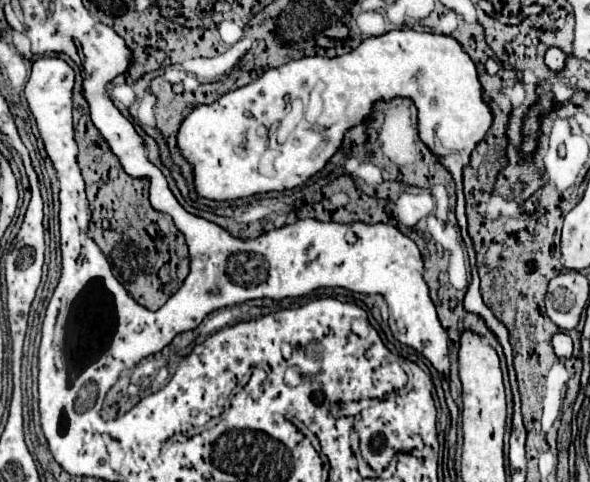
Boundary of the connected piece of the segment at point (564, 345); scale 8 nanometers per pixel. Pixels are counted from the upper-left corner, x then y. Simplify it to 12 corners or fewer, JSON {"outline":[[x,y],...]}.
{"outline":[[567,333],[553,335],[557,359],[573,357],[573,341]]}

